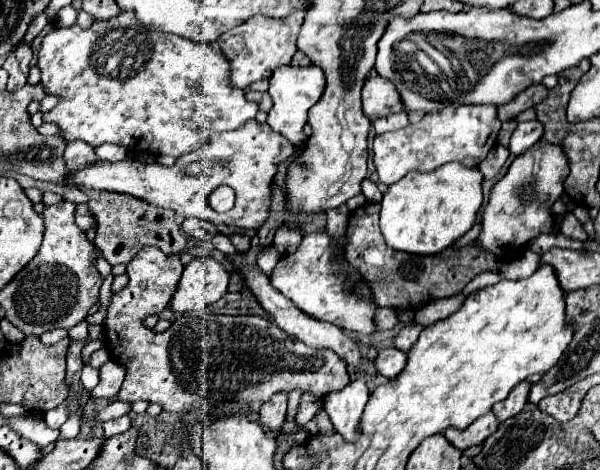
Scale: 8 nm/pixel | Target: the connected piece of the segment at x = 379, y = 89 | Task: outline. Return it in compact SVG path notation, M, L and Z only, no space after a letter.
M382 76L368 78L362 88L362 106L364 114L370 120L402 112L402 100L396 86Z

